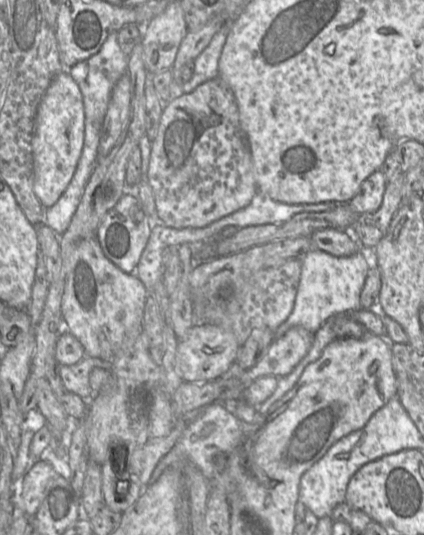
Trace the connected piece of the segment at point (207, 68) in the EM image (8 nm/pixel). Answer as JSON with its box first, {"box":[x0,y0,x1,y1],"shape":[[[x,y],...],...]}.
{"box":[183,22,234,93],"shape":[[[227,22],[212,38],[208,46],[198,55],[198,57],[194,60],[194,73],[192,78],[185,82],[183,85],[183,93],[191,93],[193,92],[199,85],[212,80],[216,77],[219,77],[219,70],[218,70],[218,62],[219,58],[225,44],[227,35],[230,31],[231,25],[234,22]]]}

